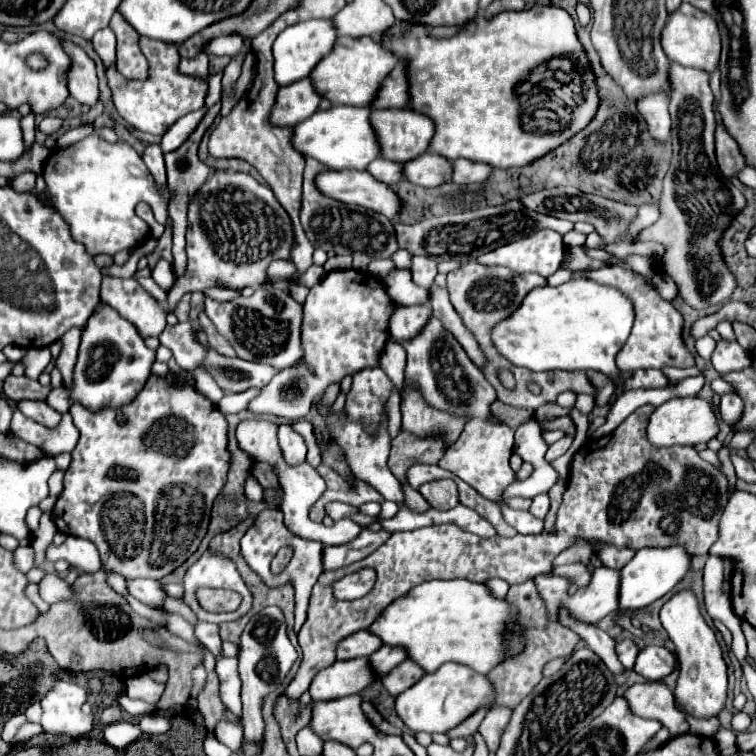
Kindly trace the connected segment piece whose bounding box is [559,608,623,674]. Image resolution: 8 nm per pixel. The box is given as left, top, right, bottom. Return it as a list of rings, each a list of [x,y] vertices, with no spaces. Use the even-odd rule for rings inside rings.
[[[559,608],[559,622],[563,626],[567,626],[569,630],[573,630],[575,634],[579,634],[579,638],[607,664],[607,668],[613,674],[621,674],[623,672],[623,666],[621,666],[621,662],[617,660],[617,654],[615,654],[615,640],[607,632],[603,632],[595,624],[579,622],[577,618],[573,618],[569,614],[567,608]]]

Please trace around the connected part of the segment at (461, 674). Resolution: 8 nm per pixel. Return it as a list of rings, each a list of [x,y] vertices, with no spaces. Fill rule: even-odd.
[[[455,662],[443,664],[437,672],[425,674],[417,684],[409,690],[401,692],[395,700],[395,710],[399,718],[413,730],[413,732],[449,732],[465,718],[475,714],[481,708],[495,706],[495,688],[487,676]]]

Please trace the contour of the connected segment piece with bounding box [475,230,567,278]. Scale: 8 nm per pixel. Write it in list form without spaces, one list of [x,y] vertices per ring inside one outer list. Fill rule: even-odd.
[[[539,230],[527,238],[519,238],[475,258],[483,266],[505,266],[517,274],[535,272],[543,278],[561,268],[567,248],[561,234],[553,230]]]

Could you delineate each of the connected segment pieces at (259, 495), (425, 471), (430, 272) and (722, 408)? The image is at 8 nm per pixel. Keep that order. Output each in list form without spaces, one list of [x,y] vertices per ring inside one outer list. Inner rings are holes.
[[[254,477],[247,478],[244,485],[244,492],[247,499],[251,501],[260,502],[263,500],[263,493],[260,491],[260,486],[258,486]]]
[[[415,464],[407,470],[407,482],[411,488],[419,490],[421,484],[427,484],[427,482],[433,482],[437,478],[451,478],[451,472],[439,468],[439,466],[431,466],[431,464]]]
[[[413,256],[413,266],[411,266],[413,282],[419,286],[429,286],[431,280],[437,276],[437,264],[425,256]]]
[[[723,394],[721,396],[721,404],[719,404],[719,414],[729,426],[733,426],[743,414],[741,398],[737,394]]]

